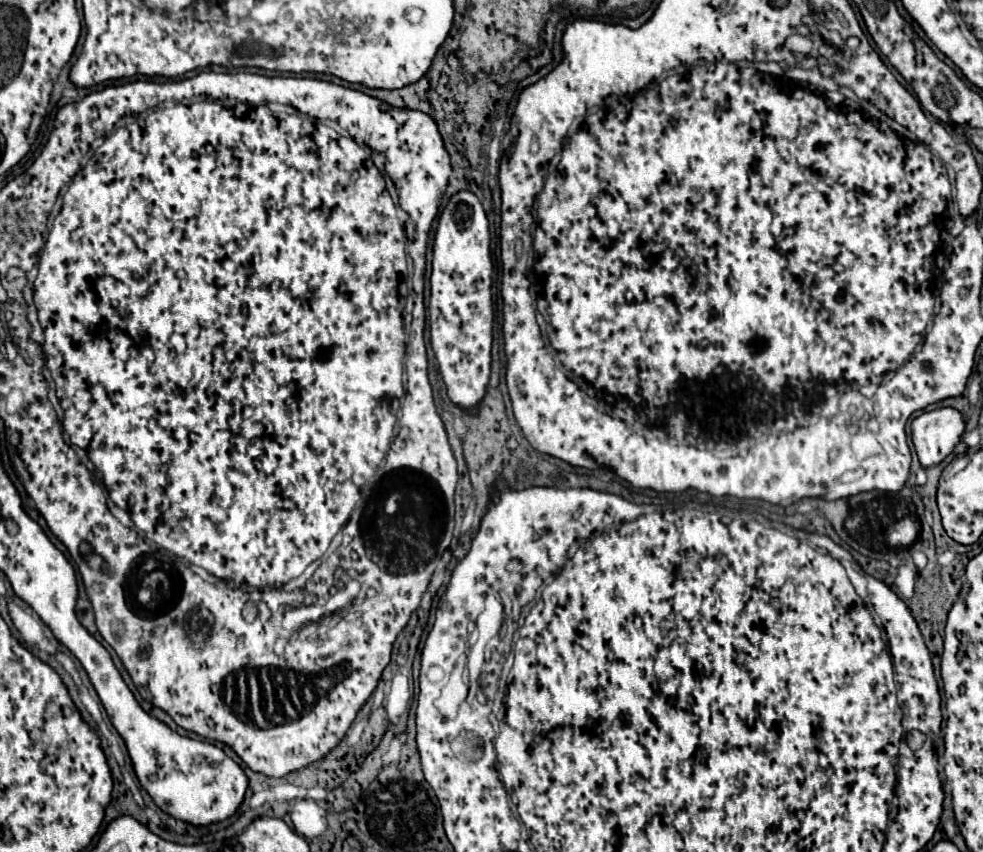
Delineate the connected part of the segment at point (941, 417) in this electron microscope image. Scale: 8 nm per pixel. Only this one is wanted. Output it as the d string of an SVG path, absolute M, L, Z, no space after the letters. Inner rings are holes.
M944 406L914 418L910 430L918 462L922 468L930 468L952 454L966 430L966 422L960 410Z

